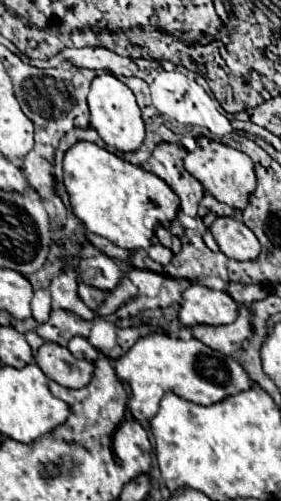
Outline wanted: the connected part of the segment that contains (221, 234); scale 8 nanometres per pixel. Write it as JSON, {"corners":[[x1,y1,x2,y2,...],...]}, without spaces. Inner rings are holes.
{"corners":[[216,217,210,225,210,233,214,235,220,251,230,259,250,261,260,255,260,241,256,235,232,217]]}

